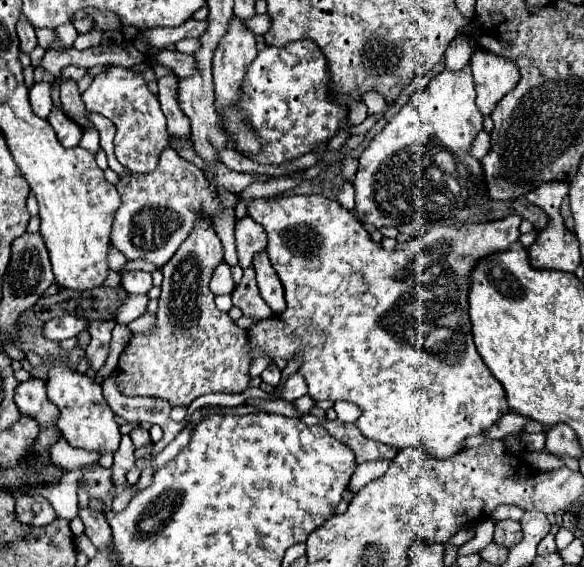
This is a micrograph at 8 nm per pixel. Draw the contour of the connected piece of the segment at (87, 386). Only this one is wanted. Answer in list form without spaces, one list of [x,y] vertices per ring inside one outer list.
[[[50,361],[46,387],[48,387],[48,399],[60,409],[58,429],[72,447],[96,451],[100,455],[116,453],[120,443],[118,423],[114,421],[114,413],[102,395],[102,387],[92,377],[72,371],[66,361]]]

